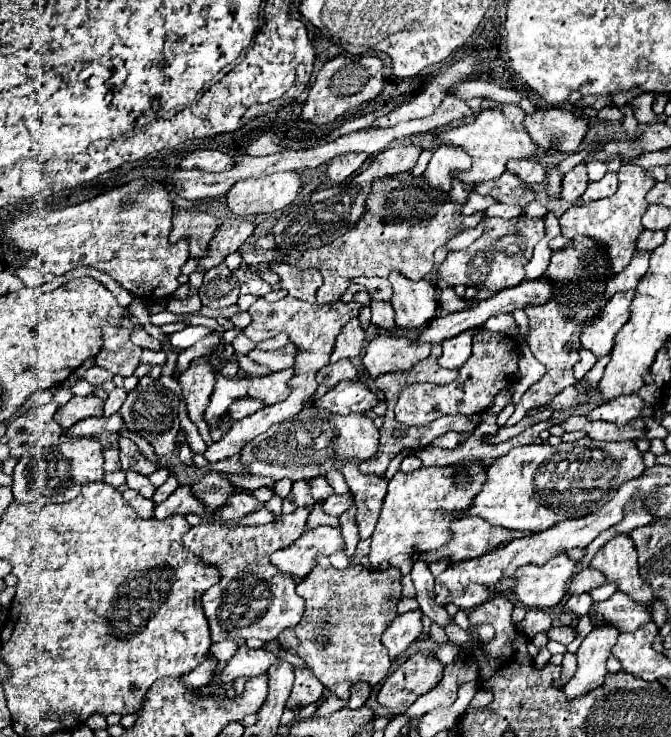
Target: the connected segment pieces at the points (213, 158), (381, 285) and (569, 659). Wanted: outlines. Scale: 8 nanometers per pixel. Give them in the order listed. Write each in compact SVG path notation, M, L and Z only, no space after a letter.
M193 150L179 162L181 170L207 170L207 172L225 172L233 168L233 158L219 150Z
M355 278L353 282L357 282L357 284L363 286L363 290L369 294L369 300L391 302L393 288L391 288L391 284L389 284L387 278Z
M565 654L565 658L563 658L563 664L561 664L561 668L563 668L563 674L561 674L561 688L567 684L567 680L569 680L569 676L577 670L577 660L575 660L575 656L573 654Z

